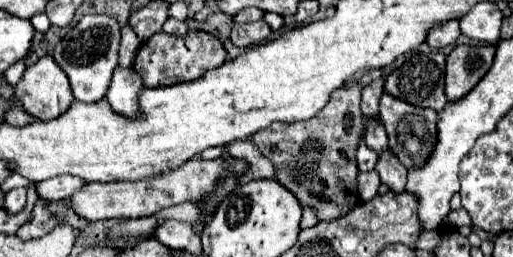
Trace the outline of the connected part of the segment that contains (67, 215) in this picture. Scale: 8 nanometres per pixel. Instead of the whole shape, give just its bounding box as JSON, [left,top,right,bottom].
[17,200,87,240]

